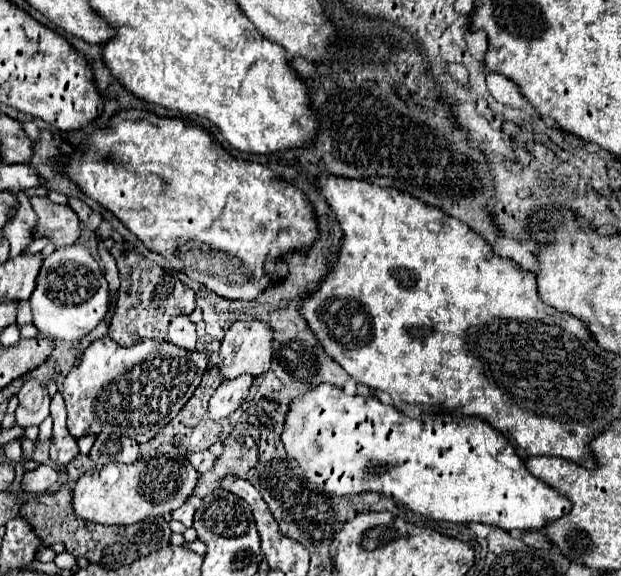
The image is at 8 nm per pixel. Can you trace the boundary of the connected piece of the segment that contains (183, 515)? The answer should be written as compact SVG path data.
M186 502L184 506L180 506L178 510L174 510L174 512L172 512L172 518L174 518L174 520L180 520L182 524L187 528L190 528L193 525L194 510L196 510L196 508L194 508L192 504L188 504L188 502Z

